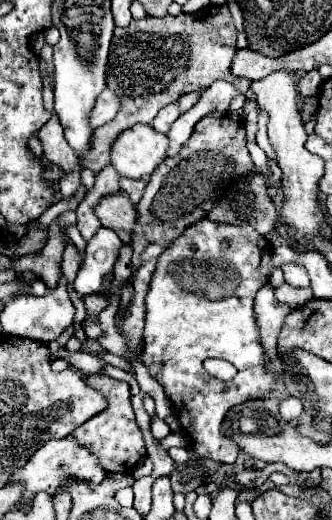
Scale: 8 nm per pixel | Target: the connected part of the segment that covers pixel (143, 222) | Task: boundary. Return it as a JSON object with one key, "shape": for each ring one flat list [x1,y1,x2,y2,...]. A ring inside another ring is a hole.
{"shape":[[204,116,196,126,178,156,166,158,156,172,152,172,150,182,138,202,138,222,136,236,132,236,132,264,136,268,130,284,134,288,134,300,126,310,118,332,126,338,128,348,136,354,136,344,142,344,146,306,144,298,148,292,150,278,154,274,158,256,176,240,188,226,204,220,208,212,220,200,220,184,230,178,252,178,256,174,254,162,248,158,246,148,246,128,244,122,236,122,228,116]]}

